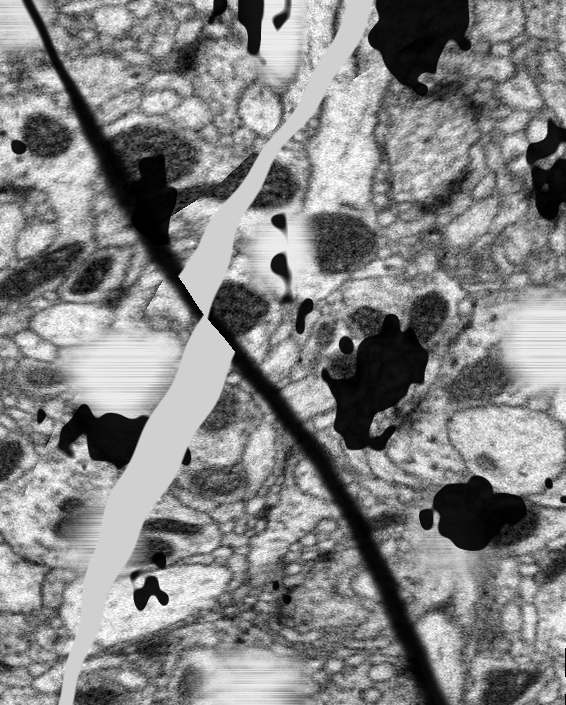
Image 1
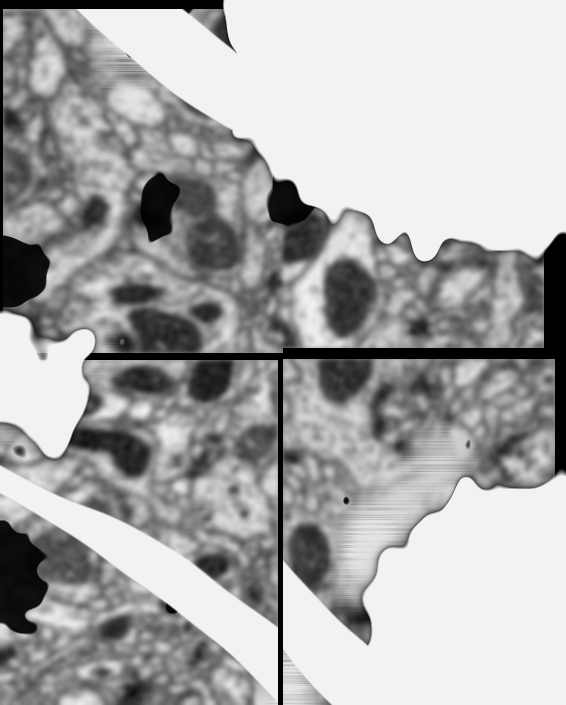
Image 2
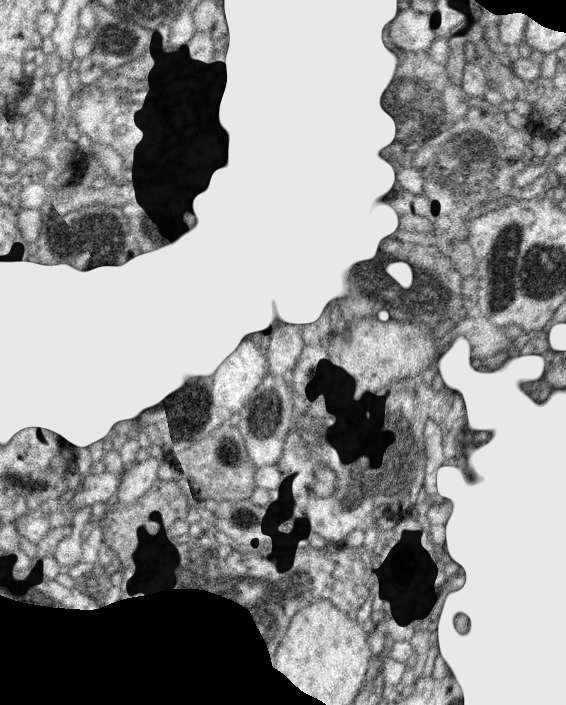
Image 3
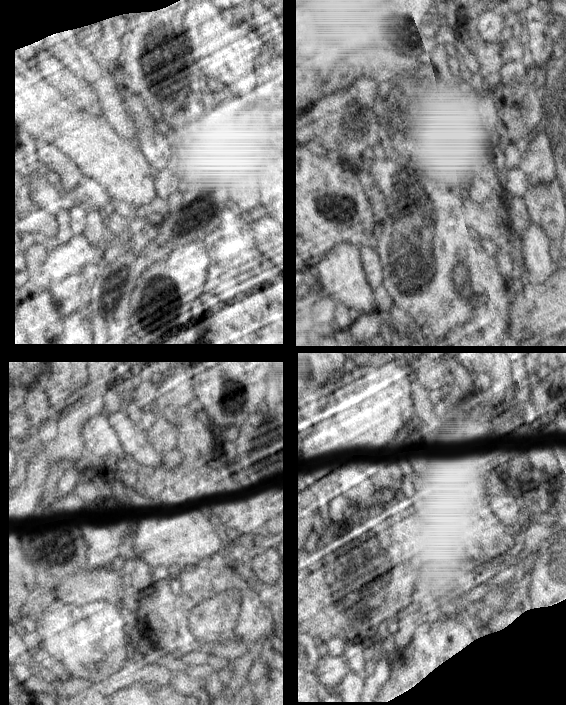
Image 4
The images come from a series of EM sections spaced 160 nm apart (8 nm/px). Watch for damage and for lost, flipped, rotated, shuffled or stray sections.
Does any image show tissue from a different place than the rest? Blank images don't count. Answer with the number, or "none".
none

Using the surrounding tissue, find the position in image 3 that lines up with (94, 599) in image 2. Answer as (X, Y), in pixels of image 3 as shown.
(417, 491)

